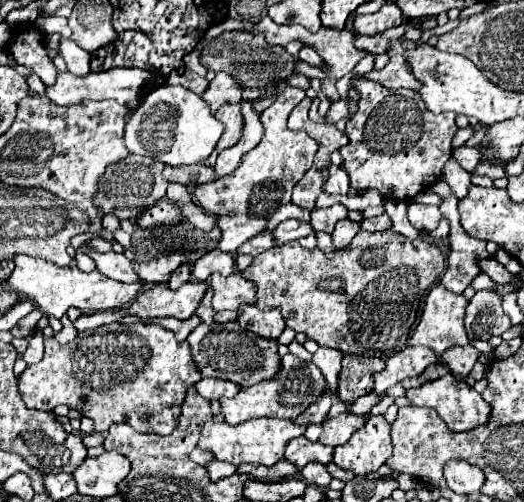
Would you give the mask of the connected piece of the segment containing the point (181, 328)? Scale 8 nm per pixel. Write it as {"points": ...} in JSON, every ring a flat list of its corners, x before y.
{"points":[[193,317,191,319,187,319,187,321,177,321,177,319,153,319,153,321,143,321,143,323,155,323,155,325,161,325,161,327,165,327,165,329,169,329,169,331,173,331,175,335,177,335,177,339,181,339,181,341,185,341,187,339,187,335,199,325,199,323,193,323]]}

